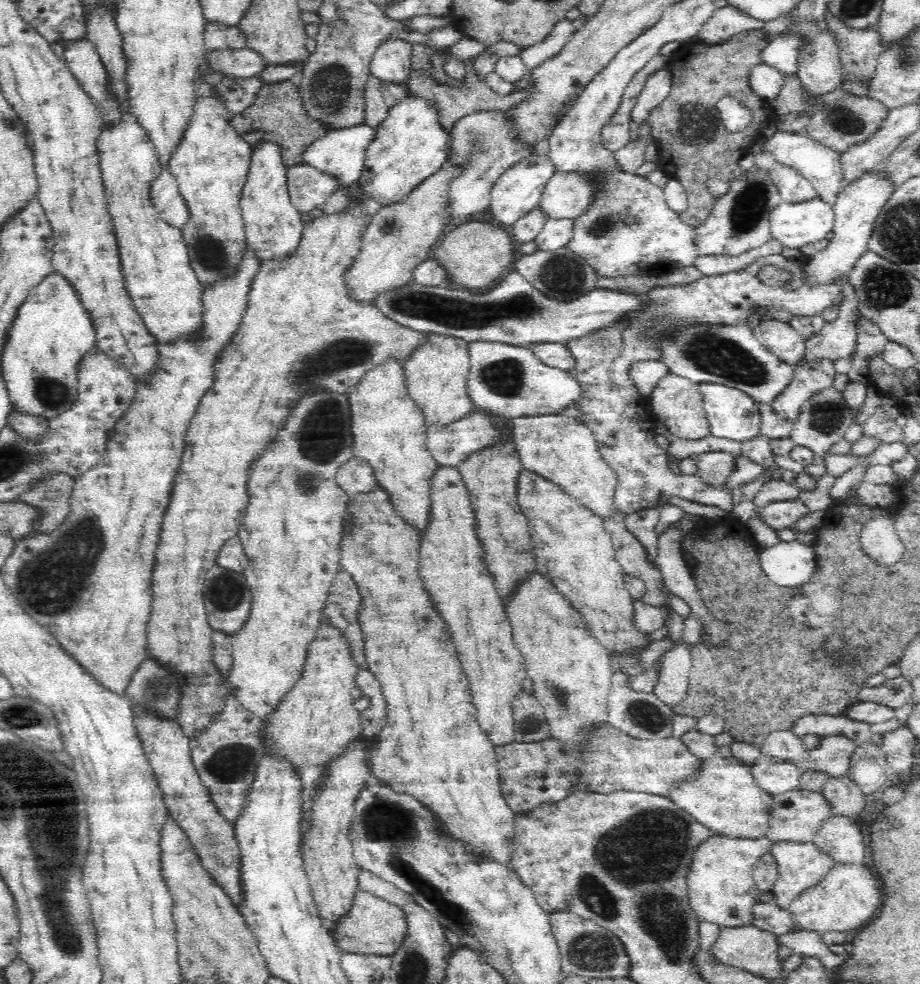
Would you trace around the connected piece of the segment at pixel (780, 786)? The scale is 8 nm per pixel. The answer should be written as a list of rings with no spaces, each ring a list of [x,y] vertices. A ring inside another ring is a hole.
[[[764,756],[751,764],[751,768],[757,784],[775,795],[798,789],[803,778],[802,770],[795,764],[778,762]]]

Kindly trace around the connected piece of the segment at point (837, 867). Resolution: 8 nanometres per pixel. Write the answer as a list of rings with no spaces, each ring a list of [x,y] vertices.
[[[836,863],[830,871],[819,884],[808,888],[792,900],[789,911],[799,928],[821,933],[844,931],[852,933],[852,928],[862,926],[880,908],[882,904],[880,884],[874,872],[864,864]]]

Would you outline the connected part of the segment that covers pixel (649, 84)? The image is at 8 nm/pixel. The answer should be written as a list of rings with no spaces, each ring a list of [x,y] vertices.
[[[668,66],[653,72],[645,81],[636,104],[631,110],[631,120],[637,124],[635,133],[647,122],[653,108],[656,108],[670,94],[672,88],[672,73]]]

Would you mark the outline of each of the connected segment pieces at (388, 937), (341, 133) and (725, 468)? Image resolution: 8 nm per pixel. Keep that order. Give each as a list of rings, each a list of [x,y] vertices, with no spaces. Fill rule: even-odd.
[[[366,891],[356,892],[352,912],[348,912],[336,925],[338,925],[338,932],[336,934],[332,932],[332,936],[334,940],[338,937],[336,944],[342,952],[362,955],[393,955],[408,938],[408,917],[400,905]]]
[[[365,124],[336,131],[330,130],[326,136],[320,137],[304,149],[300,163],[321,172],[321,174],[331,176],[335,182],[335,190],[348,190],[350,192],[348,205],[351,206],[349,210],[352,210],[364,198],[364,191],[361,190],[359,180],[364,168],[365,152],[374,135],[375,129]]]
[[[704,452],[692,457],[696,465],[695,475],[715,490],[726,487],[728,478],[736,470],[737,456],[728,452]]]

